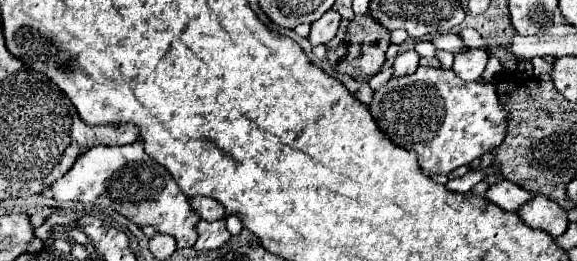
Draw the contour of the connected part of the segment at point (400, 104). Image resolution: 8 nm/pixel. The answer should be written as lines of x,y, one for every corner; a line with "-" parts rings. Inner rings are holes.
420,66
410,76
390,78
382,88
374,90
372,104
368,106
378,128
400,148
414,150
418,154
420,168
426,174
450,174
462,164
484,156
494,150
506,138
508,128
508,110
500,104
496,86
492,82
464,82
452,70
442,68
424,68

